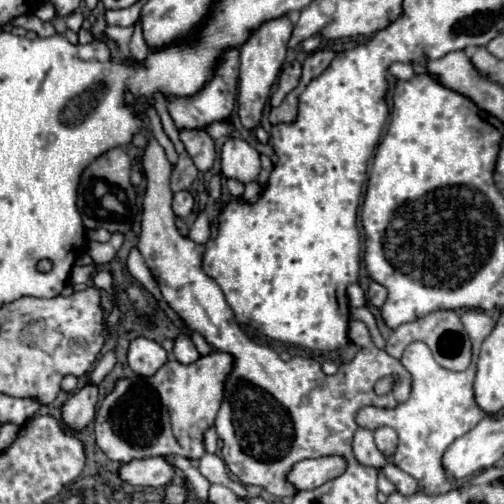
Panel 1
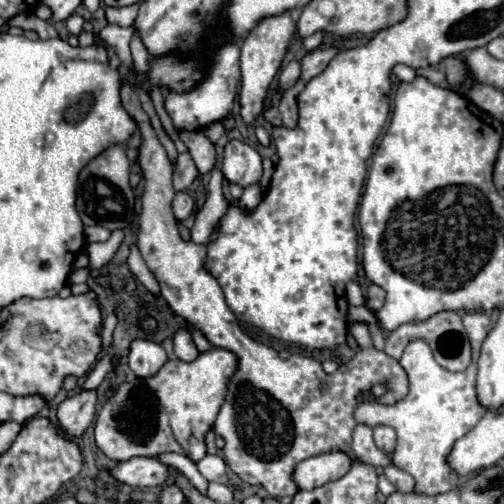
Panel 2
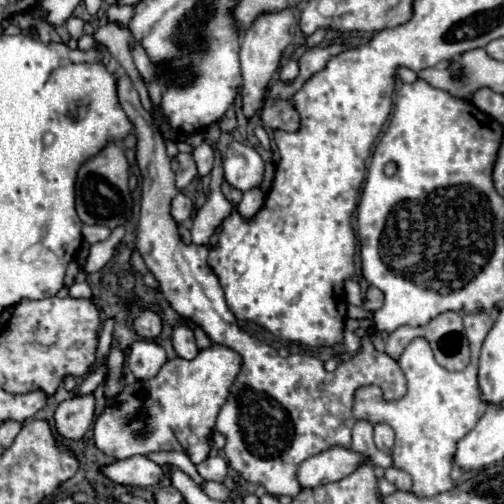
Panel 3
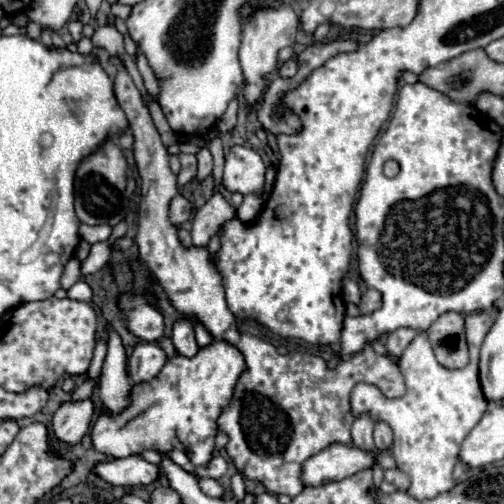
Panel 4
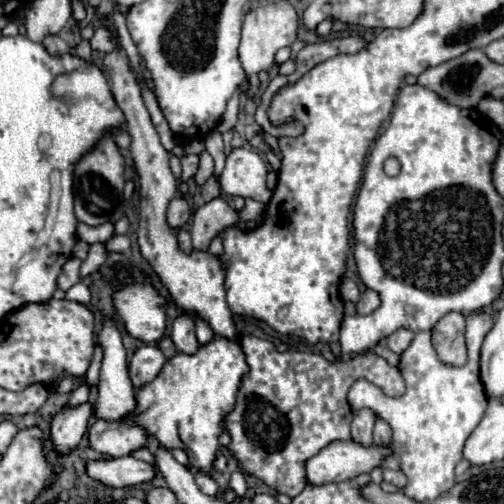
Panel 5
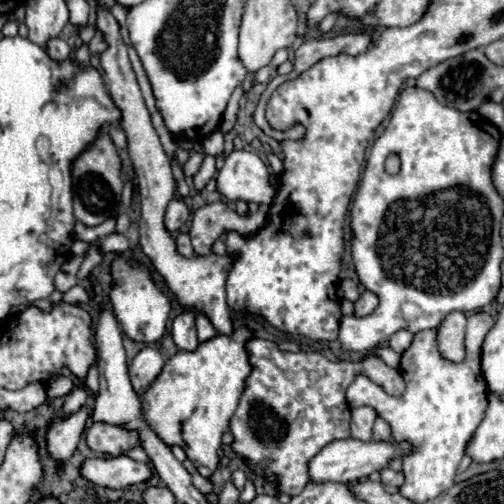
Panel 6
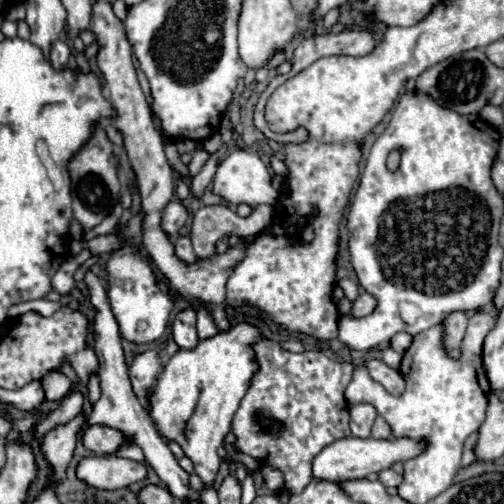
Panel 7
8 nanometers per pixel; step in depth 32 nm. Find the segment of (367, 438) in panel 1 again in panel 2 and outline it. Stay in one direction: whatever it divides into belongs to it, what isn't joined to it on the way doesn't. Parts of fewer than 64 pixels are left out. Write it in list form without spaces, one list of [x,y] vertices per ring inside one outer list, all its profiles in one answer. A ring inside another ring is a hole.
[[[356,424],[352,438],[354,438],[352,440],[352,452],[360,462],[372,464],[372,466],[382,466],[382,468],[392,464],[390,456],[376,448],[374,438],[372,438],[372,428],[368,428],[366,424]]]

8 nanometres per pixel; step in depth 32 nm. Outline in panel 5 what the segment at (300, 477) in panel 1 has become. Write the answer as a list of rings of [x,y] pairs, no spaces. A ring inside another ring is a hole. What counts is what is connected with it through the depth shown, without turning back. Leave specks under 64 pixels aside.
[[[336,440],[306,462],[306,478],[310,484],[352,480],[380,468],[390,454],[394,454],[392,446],[364,446],[354,440]]]

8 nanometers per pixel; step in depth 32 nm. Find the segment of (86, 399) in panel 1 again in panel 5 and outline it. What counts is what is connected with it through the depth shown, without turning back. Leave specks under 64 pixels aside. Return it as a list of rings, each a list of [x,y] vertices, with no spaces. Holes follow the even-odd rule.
[[[80,404],[78,408],[62,408],[54,416],[52,426],[50,426],[52,448],[62,456],[70,454],[82,440],[86,428],[88,428],[90,416],[92,416],[90,404]]]

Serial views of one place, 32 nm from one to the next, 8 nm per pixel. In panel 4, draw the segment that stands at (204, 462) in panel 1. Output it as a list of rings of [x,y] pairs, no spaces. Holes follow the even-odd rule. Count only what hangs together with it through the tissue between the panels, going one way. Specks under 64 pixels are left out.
[[[214,456],[212,460],[210,460],[210,464],[208,466],[202,466],[202,468],[198,468],[196,470],[196,474],[198,476],[208,476],[208,478],[220,478],[220,476],[224,476],[226,474],[226,460],[222,458],[222,456]]]

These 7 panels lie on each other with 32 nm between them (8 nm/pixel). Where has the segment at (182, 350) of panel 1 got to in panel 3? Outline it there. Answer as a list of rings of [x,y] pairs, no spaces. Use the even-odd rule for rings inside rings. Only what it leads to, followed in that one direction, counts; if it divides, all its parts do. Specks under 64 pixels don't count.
[[[178,324],[174,326],[174,334],[172,334],[172,344],[174,350],[180,358],[192,360],[198,354],[198,346],[194,342],[194,332],[188,324]]]

